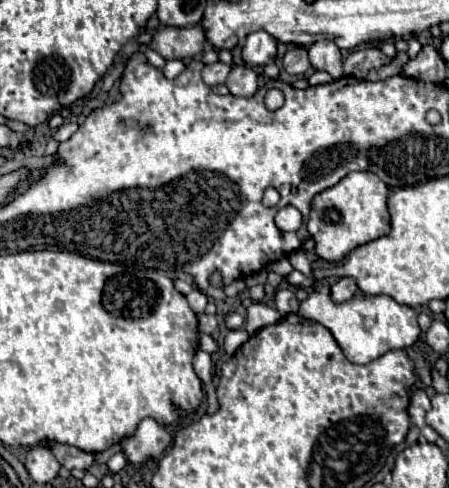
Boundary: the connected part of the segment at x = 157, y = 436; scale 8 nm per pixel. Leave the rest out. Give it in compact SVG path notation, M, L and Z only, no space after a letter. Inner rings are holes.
M146 418L140 422L136 434L122 442L122 448L132 464L140 464L148 458L160 456L168 444L170 444L170 434L152 418Z

